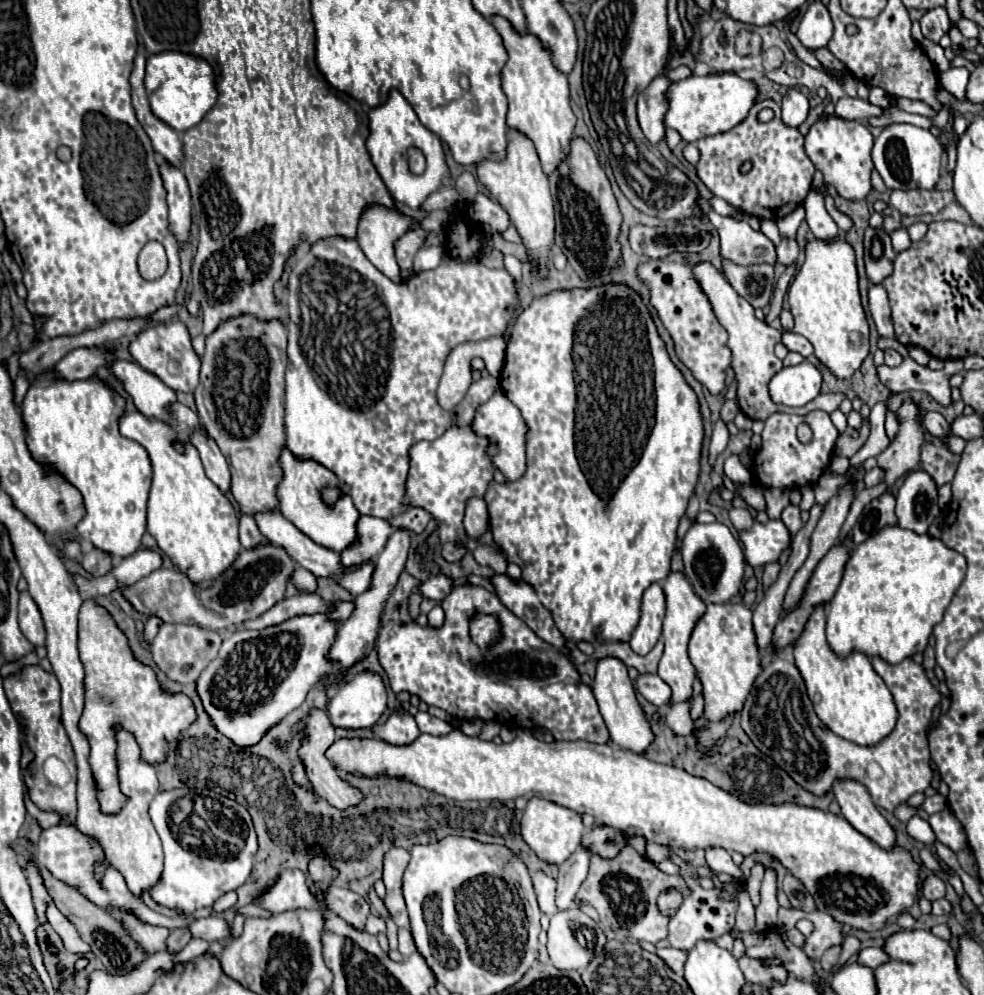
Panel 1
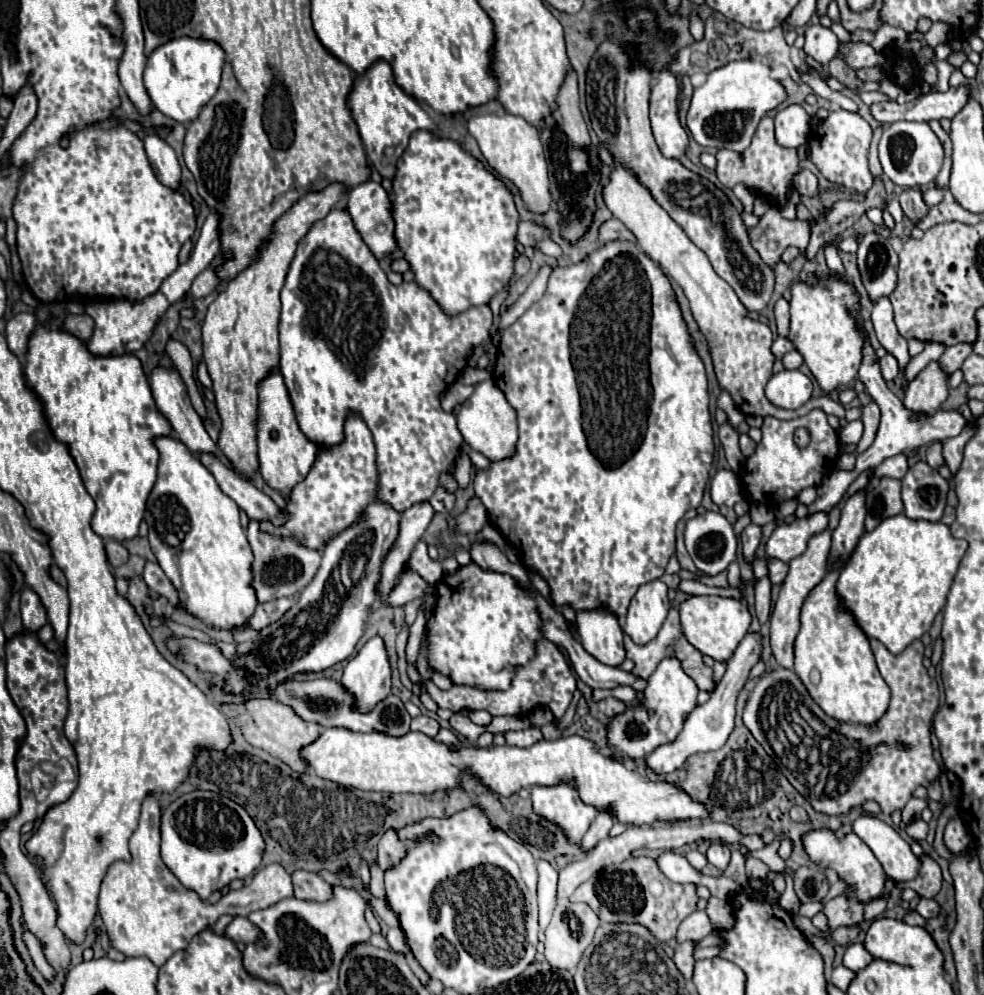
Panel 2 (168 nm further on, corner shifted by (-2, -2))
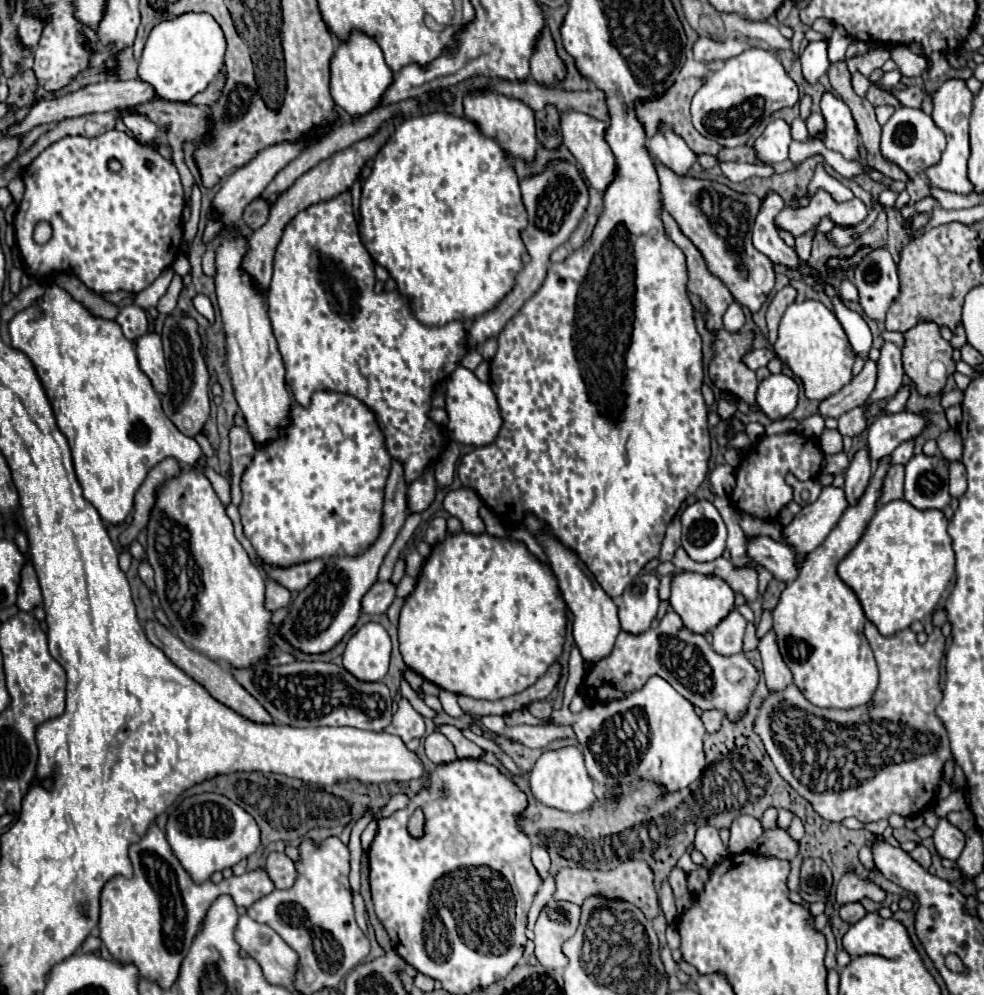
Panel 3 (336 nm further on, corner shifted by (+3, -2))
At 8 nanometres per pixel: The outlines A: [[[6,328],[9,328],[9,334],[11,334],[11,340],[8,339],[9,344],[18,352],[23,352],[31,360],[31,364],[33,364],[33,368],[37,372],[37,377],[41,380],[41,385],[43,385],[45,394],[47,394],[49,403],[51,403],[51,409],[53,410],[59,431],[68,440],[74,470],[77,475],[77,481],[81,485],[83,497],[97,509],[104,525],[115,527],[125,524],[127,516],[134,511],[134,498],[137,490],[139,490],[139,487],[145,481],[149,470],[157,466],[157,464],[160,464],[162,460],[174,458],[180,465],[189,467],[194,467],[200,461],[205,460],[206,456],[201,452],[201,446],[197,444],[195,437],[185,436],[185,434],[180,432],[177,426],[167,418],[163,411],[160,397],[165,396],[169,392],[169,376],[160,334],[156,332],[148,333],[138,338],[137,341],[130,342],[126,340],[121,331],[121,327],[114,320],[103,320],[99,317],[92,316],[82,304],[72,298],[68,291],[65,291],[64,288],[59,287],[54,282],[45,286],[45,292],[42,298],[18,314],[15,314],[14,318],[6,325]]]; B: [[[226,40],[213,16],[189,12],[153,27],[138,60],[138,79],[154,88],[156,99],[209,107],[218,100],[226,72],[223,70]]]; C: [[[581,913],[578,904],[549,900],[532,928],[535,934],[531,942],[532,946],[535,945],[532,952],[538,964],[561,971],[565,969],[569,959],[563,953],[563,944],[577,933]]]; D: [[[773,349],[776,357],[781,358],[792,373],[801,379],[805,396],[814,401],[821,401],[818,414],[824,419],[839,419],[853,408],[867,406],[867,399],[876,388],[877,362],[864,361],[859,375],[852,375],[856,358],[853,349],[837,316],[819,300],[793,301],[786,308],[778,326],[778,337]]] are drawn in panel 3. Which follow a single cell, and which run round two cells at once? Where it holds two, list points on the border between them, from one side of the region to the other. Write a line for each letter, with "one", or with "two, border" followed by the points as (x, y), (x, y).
A: two, border (134, 342), (138, 367), (160, 396)
B: two, border (222, 69), (205, 89), (190, 100), (191, 102)
C: one
D: two, border (854, 376), (837, 391), (821, 401)

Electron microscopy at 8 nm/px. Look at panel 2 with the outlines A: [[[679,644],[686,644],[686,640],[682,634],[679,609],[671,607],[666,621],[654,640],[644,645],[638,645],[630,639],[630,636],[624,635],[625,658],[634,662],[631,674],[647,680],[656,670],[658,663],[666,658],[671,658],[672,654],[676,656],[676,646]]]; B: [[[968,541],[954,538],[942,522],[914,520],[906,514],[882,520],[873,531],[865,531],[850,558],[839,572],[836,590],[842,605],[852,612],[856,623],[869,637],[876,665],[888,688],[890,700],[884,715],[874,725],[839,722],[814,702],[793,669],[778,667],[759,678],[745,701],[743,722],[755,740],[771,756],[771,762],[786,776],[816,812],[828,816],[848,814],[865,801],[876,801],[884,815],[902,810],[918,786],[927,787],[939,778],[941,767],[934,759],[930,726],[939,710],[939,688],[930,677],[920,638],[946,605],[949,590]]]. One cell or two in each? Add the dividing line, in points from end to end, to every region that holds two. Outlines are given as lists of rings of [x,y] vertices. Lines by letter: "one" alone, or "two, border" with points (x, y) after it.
A: one
B: two, border (869, 637), (874, 637), (890, 652), (895, 654), (900, 652), (910, 642), (919, 639)

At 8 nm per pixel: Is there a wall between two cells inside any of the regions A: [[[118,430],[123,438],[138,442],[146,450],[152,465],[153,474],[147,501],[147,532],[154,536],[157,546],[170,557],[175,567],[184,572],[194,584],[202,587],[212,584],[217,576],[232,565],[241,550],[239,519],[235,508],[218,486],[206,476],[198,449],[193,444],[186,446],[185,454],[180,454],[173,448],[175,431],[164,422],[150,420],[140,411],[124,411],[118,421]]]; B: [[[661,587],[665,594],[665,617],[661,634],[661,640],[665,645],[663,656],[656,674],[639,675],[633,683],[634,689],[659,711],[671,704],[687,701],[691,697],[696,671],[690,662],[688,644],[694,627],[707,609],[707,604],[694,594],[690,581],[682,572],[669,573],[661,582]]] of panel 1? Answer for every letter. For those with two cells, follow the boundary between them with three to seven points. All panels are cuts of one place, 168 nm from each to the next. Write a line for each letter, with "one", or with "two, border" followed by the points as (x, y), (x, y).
A: one
B: two, border (657, 673), (671, 689), (671, 703)

